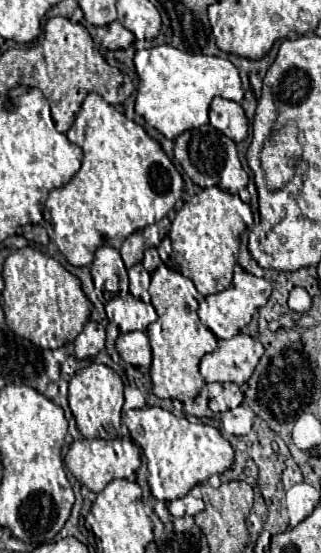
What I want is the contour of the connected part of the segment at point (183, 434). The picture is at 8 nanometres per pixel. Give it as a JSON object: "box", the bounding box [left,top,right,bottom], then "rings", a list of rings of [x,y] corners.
{"box":[123,407,233,501],"rings":[[[161,407],[131,409],[123,415],[131,439],[141,445],[149,463],[149,487],[155,499],[173,501],[185,497],[195,485],[207,481],[211,475],[221,475],[233,463],[231,443],[211,425],[189,423],[185,417],[175,417]]]}

